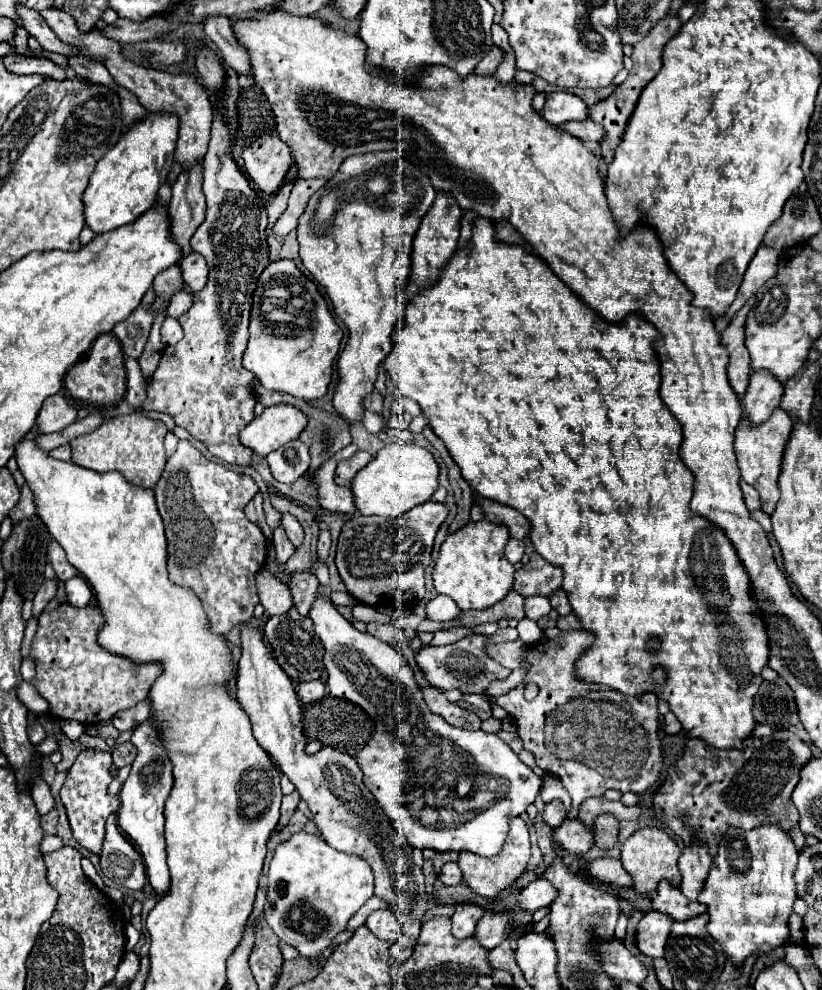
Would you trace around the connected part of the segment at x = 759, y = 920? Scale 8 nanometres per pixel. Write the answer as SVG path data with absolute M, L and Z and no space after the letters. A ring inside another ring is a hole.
M764 825L752 831L732 827L720 841L698 903L708 907L706 931L722 945L736 969L750 955L768 955L788 941L788 917L796 901L796 863L796 847L778 825Z

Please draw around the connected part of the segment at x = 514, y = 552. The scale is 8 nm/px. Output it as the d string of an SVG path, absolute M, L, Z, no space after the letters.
M510 539L508 545L504 547L504 557L510 561L510 563L518 563L524 555L524 543L520 539Z

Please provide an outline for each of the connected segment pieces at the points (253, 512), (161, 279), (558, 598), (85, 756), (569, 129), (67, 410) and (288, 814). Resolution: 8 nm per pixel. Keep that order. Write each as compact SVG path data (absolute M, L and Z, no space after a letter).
M256 493L254 495L254 499L246 505L246 517L250 519L250 521L254 521L260 529L262 529L262 533L266 535L266 539L270 541L272 539L272 529L266 525L266 521L264 521L264 509L262 509L262 493Z
M172 265L172 267L168 267L168 269L164 269L162 273L156 275L156 279L154 279L156 301L154 301L154 305L152 305L154 313L158 313L158 311L162 309L162 305L164 305L166 301L170 301L170 297L172 297L174 293L178 293L178 291L184 289L182 283L184 283L184 281L182 281L182 271L180 271L178 265Z
M560 589L560 591L554 591L552 595L550 595L550 605L560 613L560 615L568 615L570 611L572 611L572 607L568 605L568 597L566 597L566 593Z
M86 749L78 755L78 759L68 769L66 781L60 789L60 799L62 799L62 805L66 809L72 835L92 855L100 855L102 843L104 843L106 819L120 807L120 799L108 795L108 785L112 781L110 767L112 767L110 753Z
M584 119L584 121L568 121L568 123L560 125L558 129L562 129L564 133L568 133L568 135L572 135L572 137L576 137L576 139L588 143L588 145L598 143L600 137L604 135L604 127L596 125L596 123L588 121L588 119Z
M56 393L48 397L40 409L40 415L38 415L40 431L42 433L62 431L64 427L72 425L76 417L78 417L78 409L62 393Z
M294 792L291 795L283 796L283 800L280 808L280 821L278 821L278 827L276 827L276 831L280 831L280 829L284 829L284 827L288 825L288 821L290 821L290 818L292 817L292 813L294 813L294 809L296 809L296 805L298 805L300 799L298 794L295 793L296 792Z

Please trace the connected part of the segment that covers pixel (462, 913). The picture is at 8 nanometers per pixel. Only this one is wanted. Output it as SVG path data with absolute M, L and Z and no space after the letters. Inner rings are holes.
M466 903L466 905L458 905L456 913L452 915L452 935L456 939L466 939L474 935L476 923L480 921L480 917L484 915L482 907Z

